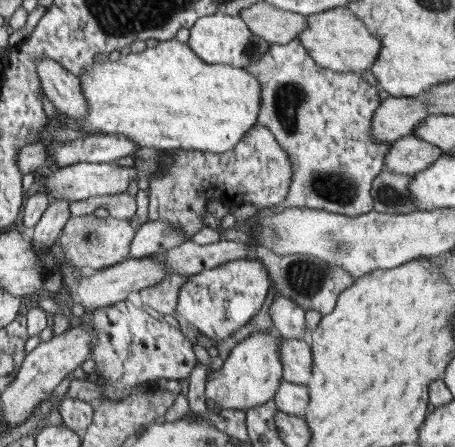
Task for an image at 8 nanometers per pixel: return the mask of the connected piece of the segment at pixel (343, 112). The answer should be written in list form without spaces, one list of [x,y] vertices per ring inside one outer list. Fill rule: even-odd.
[[[296,39],[285,45],[272,45],[258,61],[245,68],[252,72],[262,84],[262,107],[259,123],[271,129],[280,147],[288,153],[292,163],[292,182],[284,200],[276,206],[258,210],[255,216],[240,222],[251,230],[256,221],[264,215],[272,215],[286,207],[306,207],[324,209],[328,212],[346,216],[358,216],[373,210],[374,200],[371,196],[374,179],[384,170],[384,157],[392,143],[372,140],[370,123],[381,100],[378,89],[362,78],[360,73],[347,73],[322,68],[306,52],[304,44]]]

